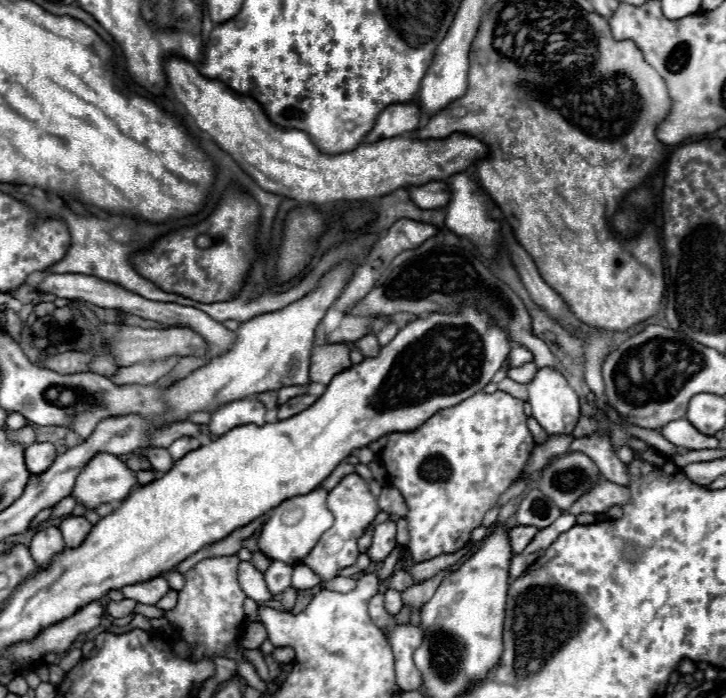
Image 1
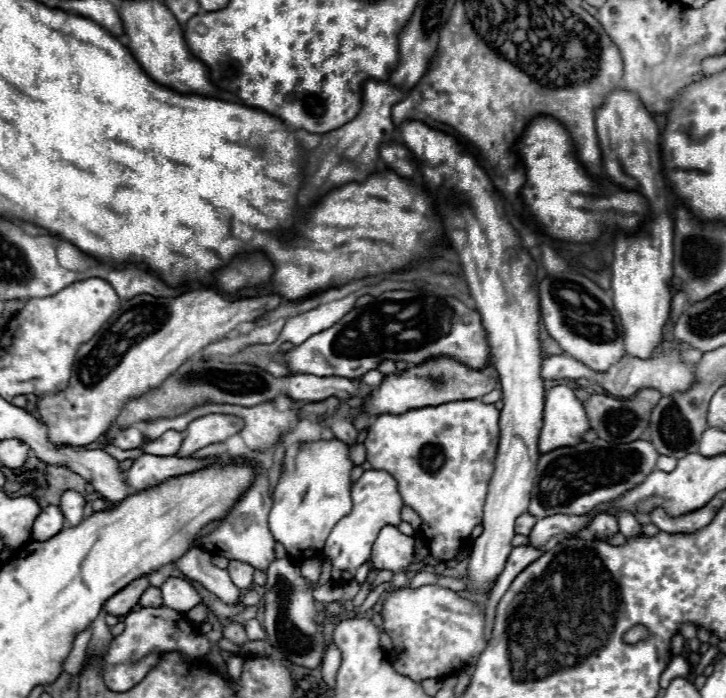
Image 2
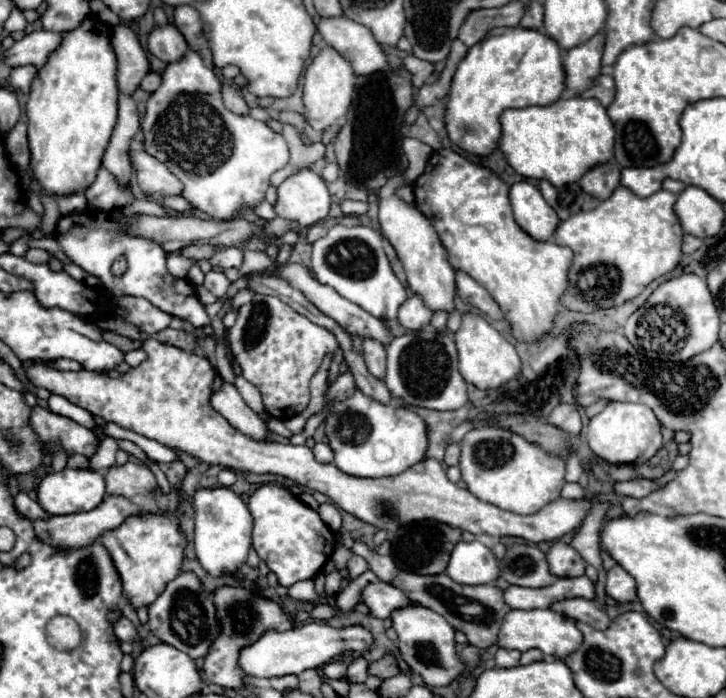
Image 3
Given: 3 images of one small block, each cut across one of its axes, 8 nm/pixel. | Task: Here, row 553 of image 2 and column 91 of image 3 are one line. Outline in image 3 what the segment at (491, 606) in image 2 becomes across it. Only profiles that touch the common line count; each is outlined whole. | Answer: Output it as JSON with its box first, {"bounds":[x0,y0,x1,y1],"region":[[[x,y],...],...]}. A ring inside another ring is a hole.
{"bounds":[34,498,158,550],"region":[[[104,498],[104,502],[90,510],[90,512],[80,512],[80,514],[68,514],[68,516],[50,516],[50,520],[46,522],[34,522],[34,532],[36,532],[36,538],[44,544],[50,544],[54,548],[60,548],[60,550],[68,550],[68,548],[84,548],[88,544],[92,544],[102,532],[106,530],[114,530],[118,528],[126,518],[130,516],[142,516],[146,512],[152,512],[156,514],[158,510],[144,510],[142,506],[136,506],[134,502],[130,502],[128,498]]]}

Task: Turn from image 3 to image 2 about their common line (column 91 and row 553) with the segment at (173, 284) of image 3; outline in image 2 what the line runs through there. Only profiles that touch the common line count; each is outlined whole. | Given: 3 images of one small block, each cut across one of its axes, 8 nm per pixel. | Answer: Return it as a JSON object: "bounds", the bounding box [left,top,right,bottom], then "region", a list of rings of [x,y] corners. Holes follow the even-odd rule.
{"bounds":[200,468,276,570],"region":[[[258,468],[258,478],[254,480],[252,488],[244,494],[244,498],[234,506],[234,510],[228,514],[228,518],[208,536],[200,538],[200,546],[208,550],[212,556],[222,556],[228,560],[240,560],[256,570],[266,570],[268,564],[274,560],[274,544],[276,540],[272,538],[268,530],[268,514],[272,508],[272,500],[268,496],[268,478],[264,468]]]}

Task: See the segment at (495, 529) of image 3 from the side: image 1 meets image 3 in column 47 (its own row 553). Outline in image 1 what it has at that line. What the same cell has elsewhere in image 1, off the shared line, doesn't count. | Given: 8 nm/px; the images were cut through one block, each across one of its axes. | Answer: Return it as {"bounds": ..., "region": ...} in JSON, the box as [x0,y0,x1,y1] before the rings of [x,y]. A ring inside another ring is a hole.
{"bounds":[368,520,396,562],"region":[[[386,520],[378,526],[374,526],[374,534],[372,534],[372,544],[368,548],[368,556],[374,562],[382,562],[392,548],[396,546],[396,524],[392,520]]]}

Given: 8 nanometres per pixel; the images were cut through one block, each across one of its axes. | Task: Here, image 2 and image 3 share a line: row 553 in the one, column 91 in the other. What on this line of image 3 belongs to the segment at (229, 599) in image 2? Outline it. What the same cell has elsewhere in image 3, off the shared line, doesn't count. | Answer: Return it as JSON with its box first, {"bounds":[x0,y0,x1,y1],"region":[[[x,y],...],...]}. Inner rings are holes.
{"bounds":[84,168,136,210],"region":[[[106,168],[98,170],[94,184],[84,194],[88,198],[88,206],[94,208],[94,210],[96,208],[98,210],[124,208],[124,206],[128,206],[136,200],[132,186],[118,182],[116,176],[112,172],[108,172]]]}

